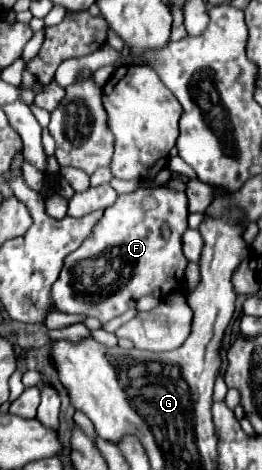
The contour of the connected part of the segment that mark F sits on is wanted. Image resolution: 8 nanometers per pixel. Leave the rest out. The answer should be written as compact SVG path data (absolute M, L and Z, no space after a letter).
M156 187L156 189L136 189L126 195L118 195L116 203L110 205L102 219L96 223L96 229L90 233L88 241L84 241L76 251L72 251L64 259L62 273L58 281L52 285L52 303L62 313L88 315L96 317L102 325L120 317L130 307L136 307L136 301L142 295L168 297L176 289L182 289L188 259L182 253L180 237L184 229L188 229L188 199L184 193Z

